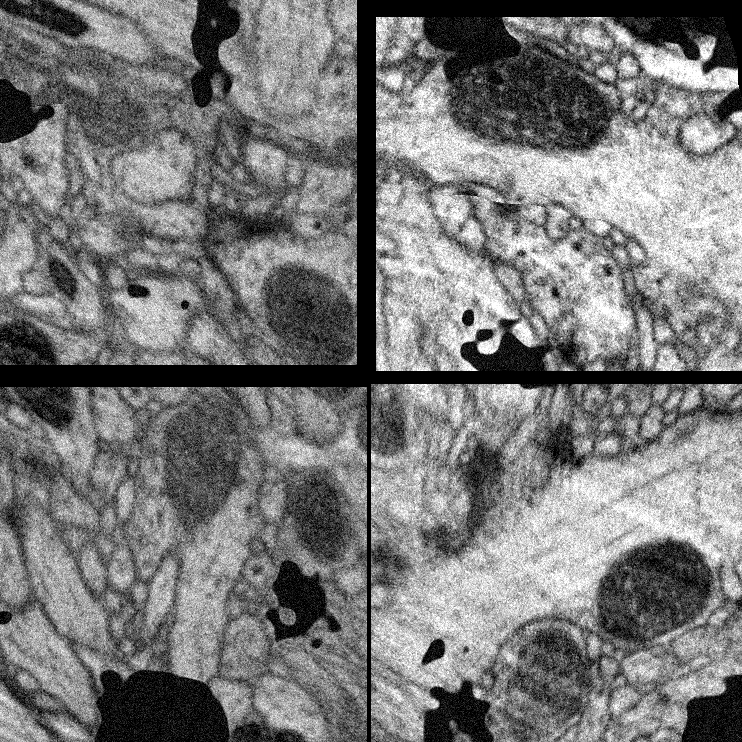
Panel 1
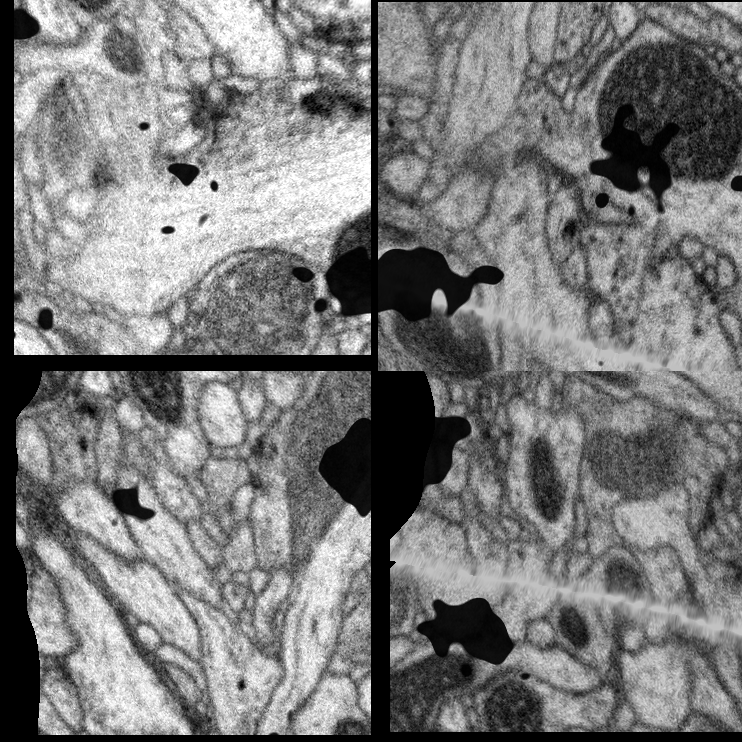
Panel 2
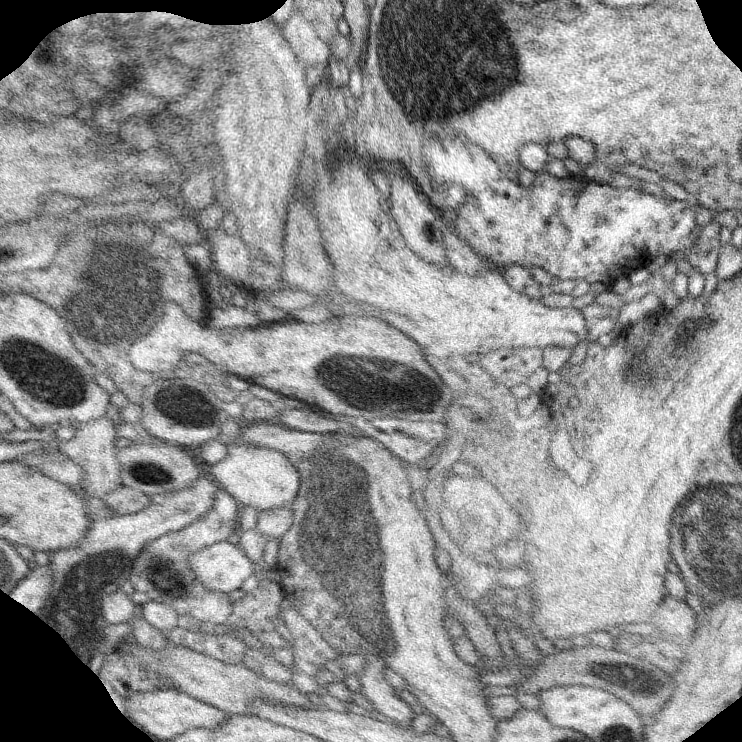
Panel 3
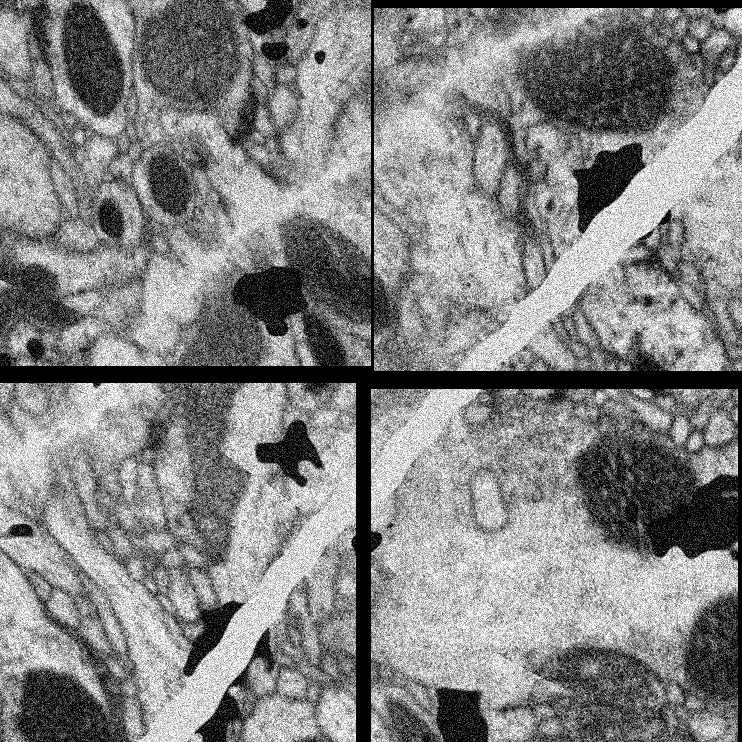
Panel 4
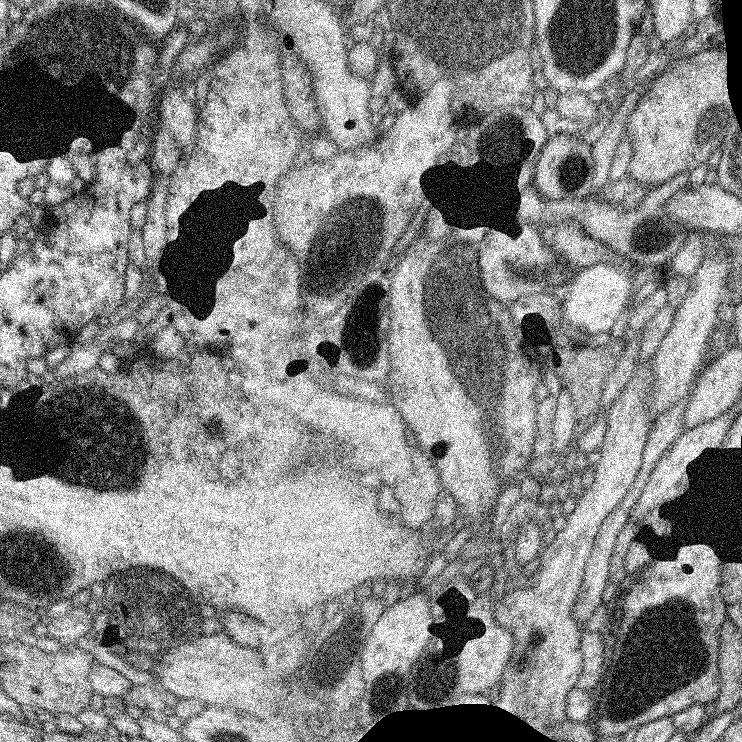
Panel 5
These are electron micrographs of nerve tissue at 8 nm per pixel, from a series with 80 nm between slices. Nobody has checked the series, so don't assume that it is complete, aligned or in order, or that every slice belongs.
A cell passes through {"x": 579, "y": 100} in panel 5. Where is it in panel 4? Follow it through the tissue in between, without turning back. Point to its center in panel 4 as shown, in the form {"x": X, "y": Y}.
{"x": 92, "y": 159}

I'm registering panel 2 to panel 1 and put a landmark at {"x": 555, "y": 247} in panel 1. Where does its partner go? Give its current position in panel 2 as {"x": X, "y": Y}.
{"x": 647, "y": 286}

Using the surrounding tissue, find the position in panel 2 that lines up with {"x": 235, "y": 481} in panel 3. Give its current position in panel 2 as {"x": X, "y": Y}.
{"x": 630, "y": 679}

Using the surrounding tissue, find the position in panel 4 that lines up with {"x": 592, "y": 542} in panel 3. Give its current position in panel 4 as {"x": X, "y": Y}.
{"x": 453, "y": 591}

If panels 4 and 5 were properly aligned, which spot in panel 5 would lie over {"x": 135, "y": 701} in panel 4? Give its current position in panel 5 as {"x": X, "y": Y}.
{"x": 582, "y": 639}

